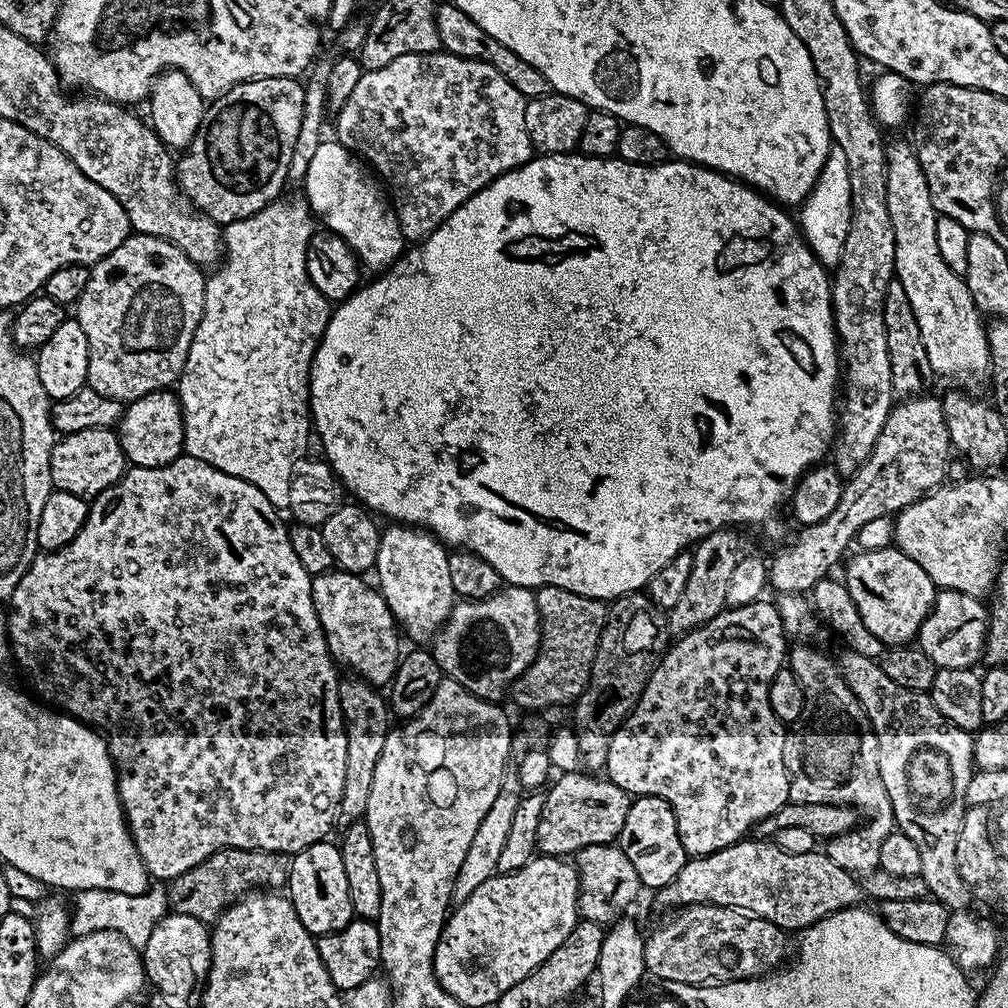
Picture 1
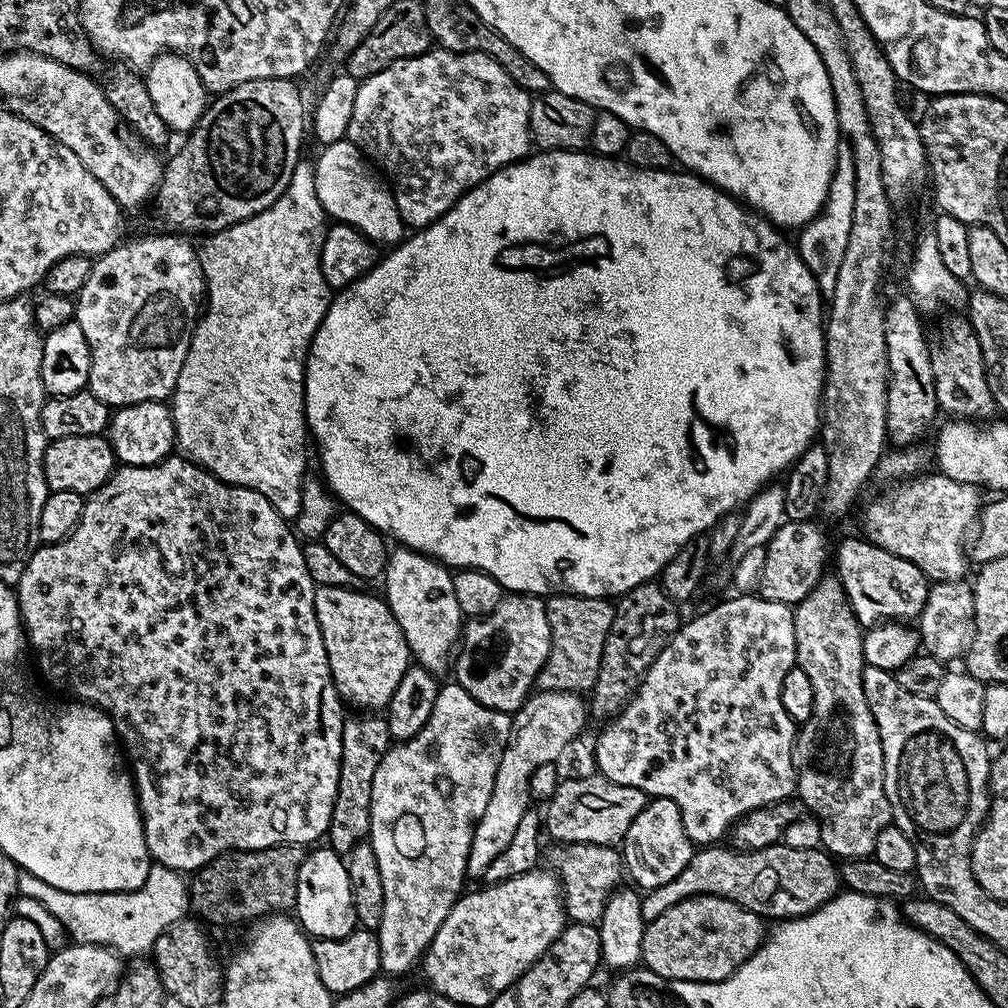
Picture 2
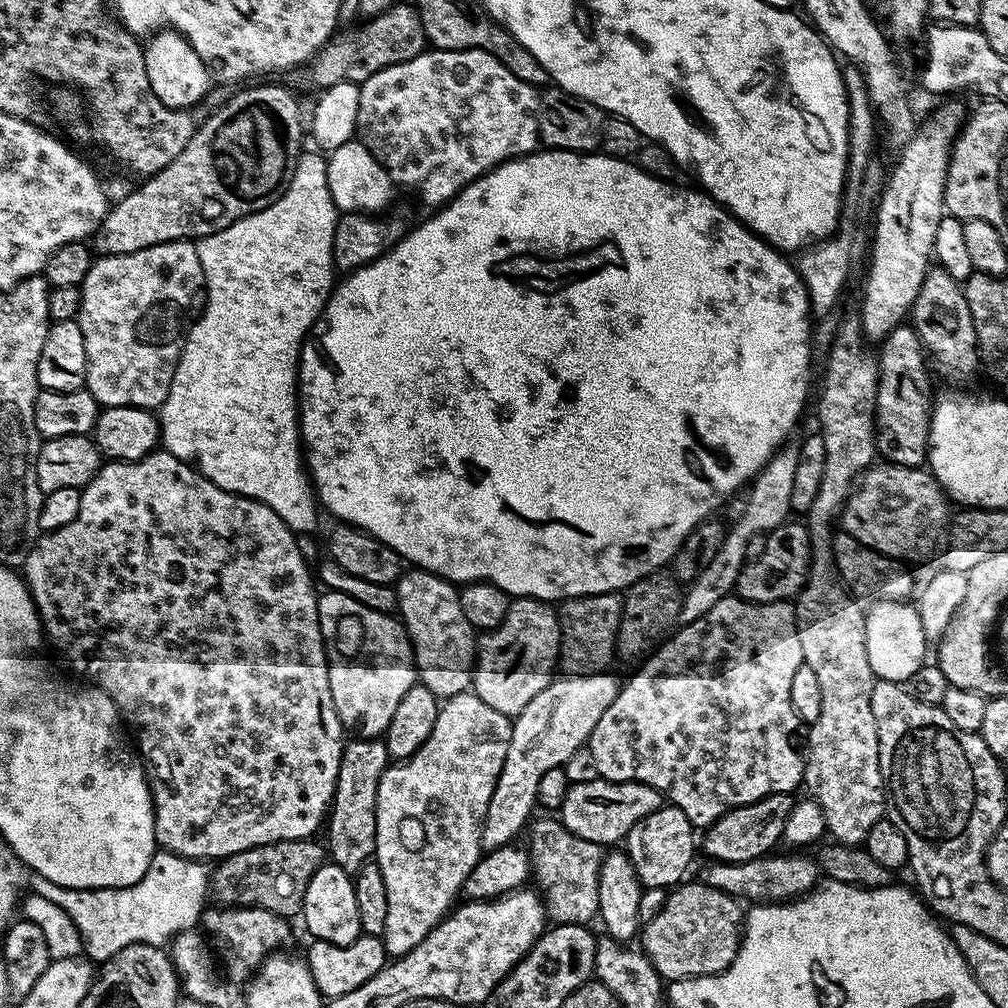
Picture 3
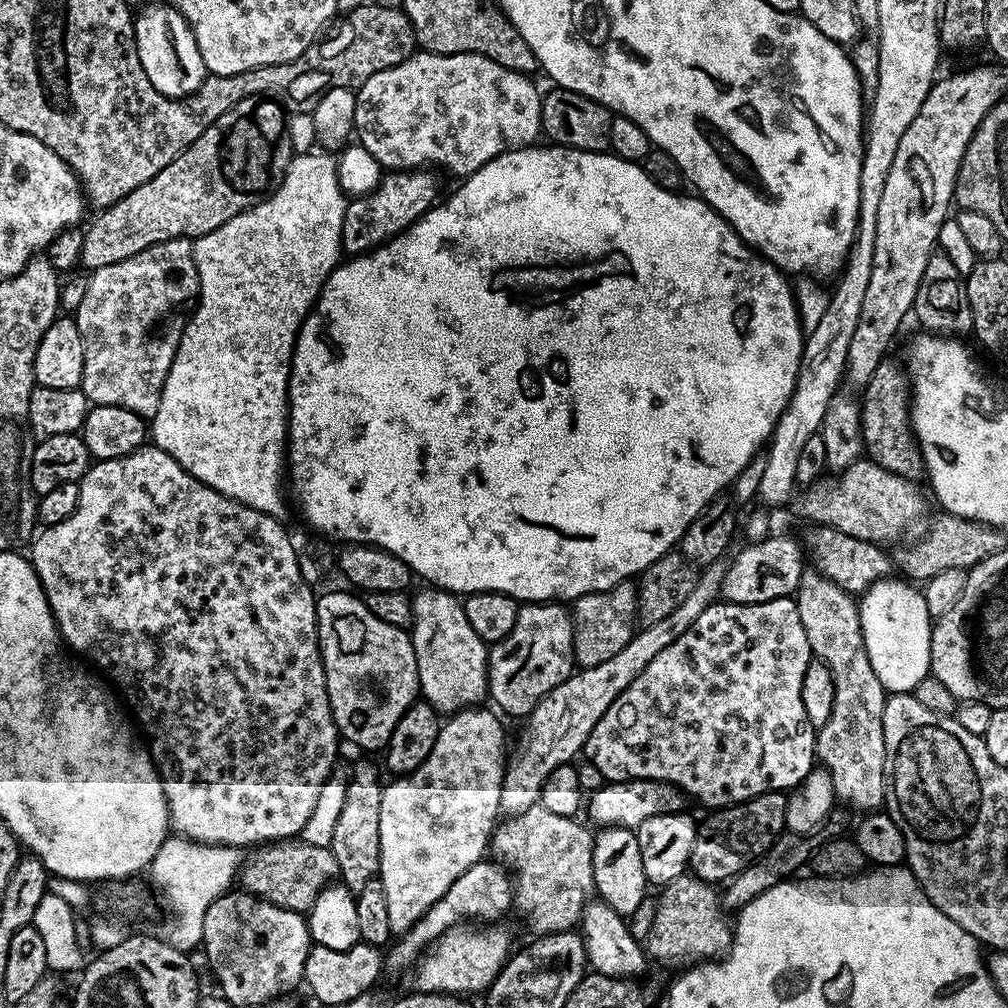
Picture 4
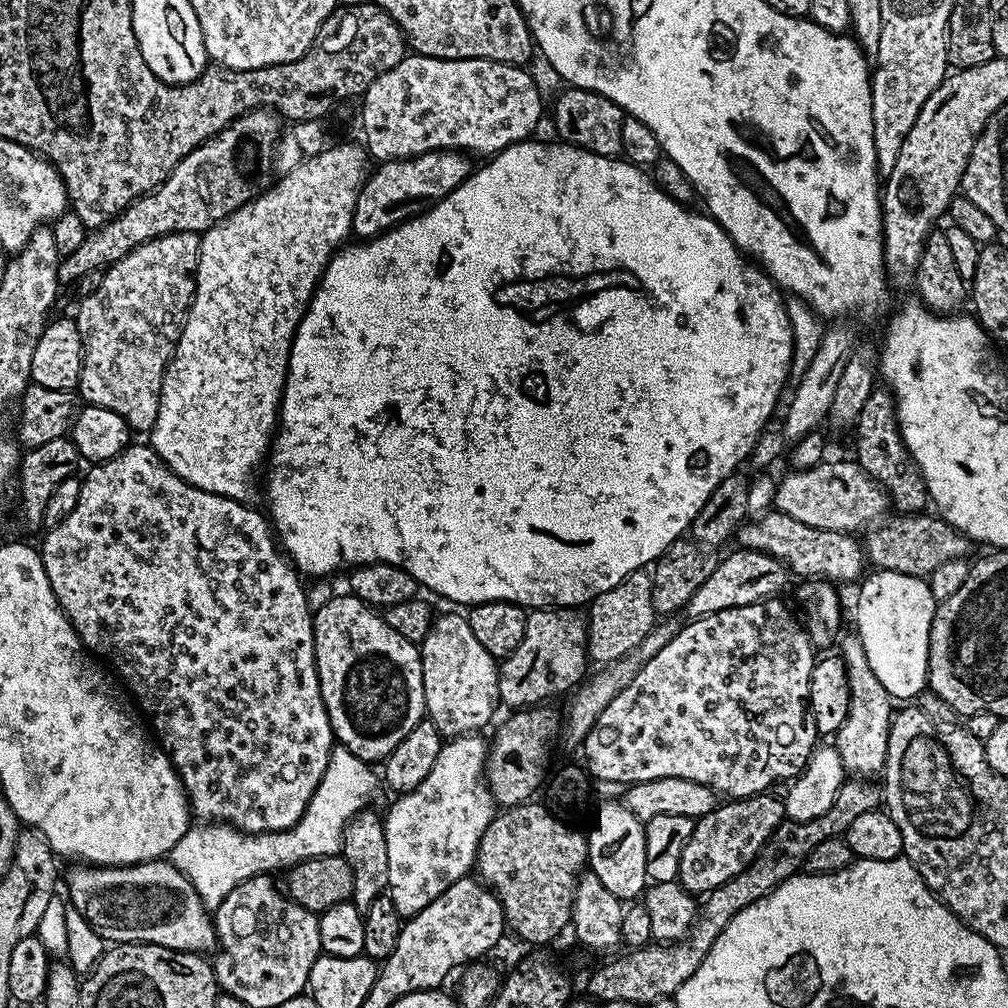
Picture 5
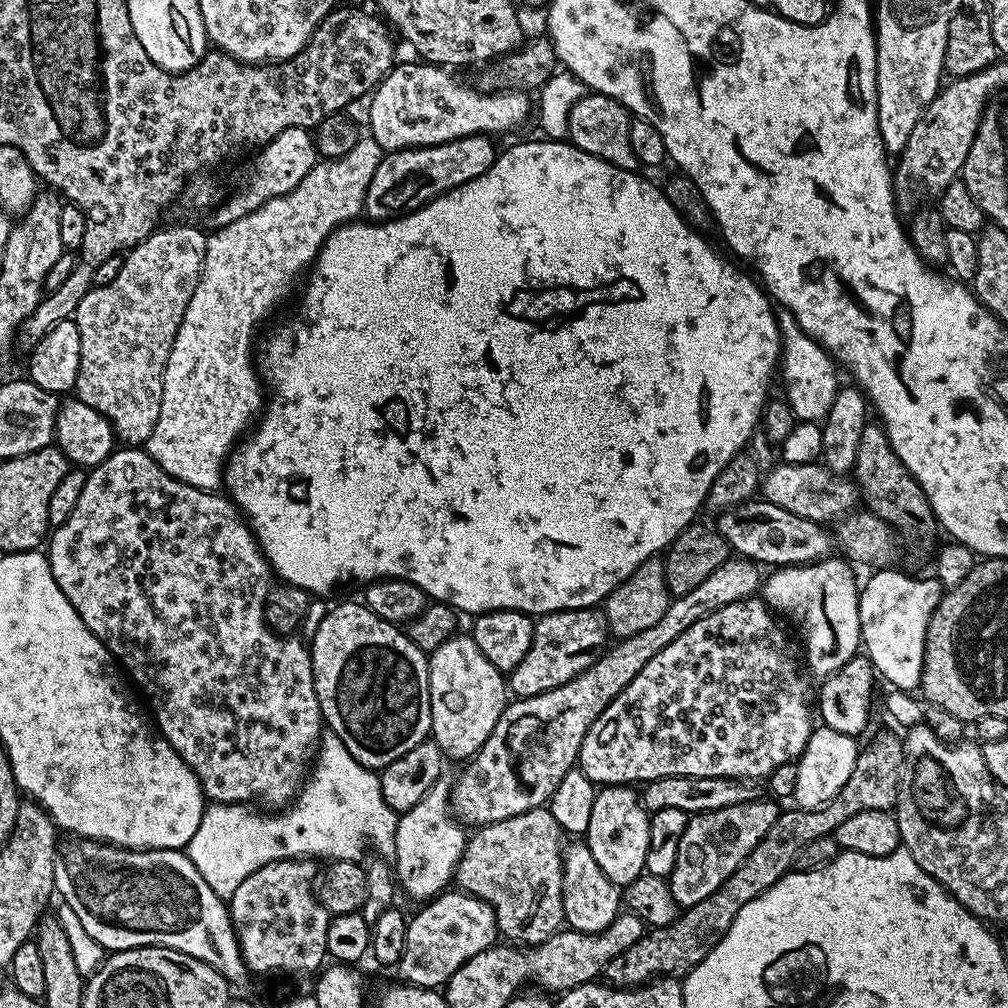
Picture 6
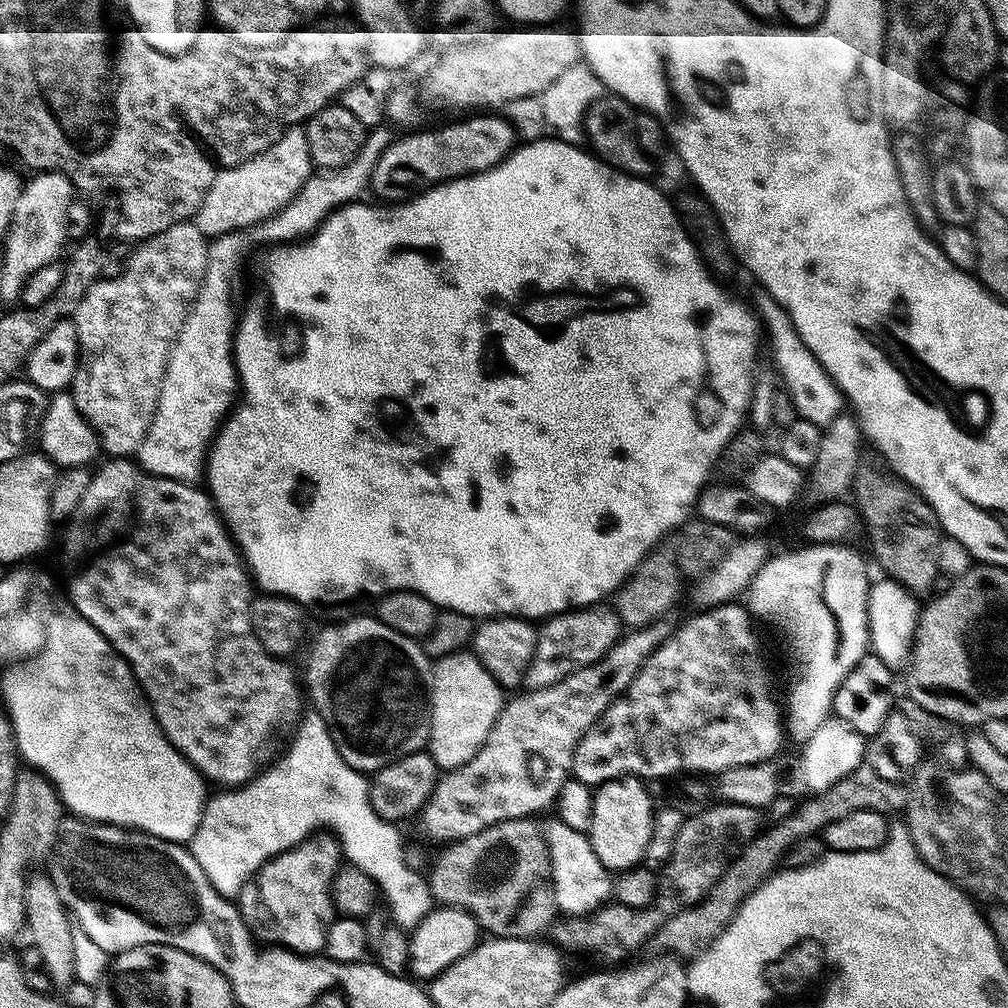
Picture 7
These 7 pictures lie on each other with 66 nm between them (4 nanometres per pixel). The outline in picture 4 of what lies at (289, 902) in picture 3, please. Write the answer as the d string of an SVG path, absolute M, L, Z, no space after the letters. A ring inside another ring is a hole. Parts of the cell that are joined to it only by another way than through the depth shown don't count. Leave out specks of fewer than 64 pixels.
M276 842L253 852L256 853L245 859L238 873L239 887L271 904L301 914L307 914L318 894L322 894L322 890L340 875L338 861L329 847L310 846L303 842Z

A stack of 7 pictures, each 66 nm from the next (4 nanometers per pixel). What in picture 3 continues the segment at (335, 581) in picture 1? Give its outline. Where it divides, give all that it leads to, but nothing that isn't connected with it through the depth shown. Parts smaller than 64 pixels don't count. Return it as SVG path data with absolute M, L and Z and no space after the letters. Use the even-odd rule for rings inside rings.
M325 591L316 605L328 655L330 694L341 724L357 737L383 737L398 702L418 680L408 631L395 615L370 610L341 592Z

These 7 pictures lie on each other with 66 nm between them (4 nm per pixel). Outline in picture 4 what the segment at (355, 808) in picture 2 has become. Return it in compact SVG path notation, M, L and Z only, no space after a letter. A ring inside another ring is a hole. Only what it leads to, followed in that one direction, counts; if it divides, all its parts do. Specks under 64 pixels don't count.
M360 760L353 766L352 774L346 783L346 798L334 824L329 848L338 861L341 883L353 895L358 895L368 882L379 875L381 862L379 819L383 785L377 768L368 760Z

